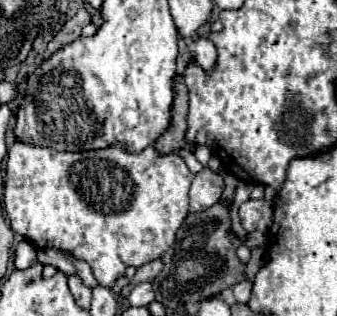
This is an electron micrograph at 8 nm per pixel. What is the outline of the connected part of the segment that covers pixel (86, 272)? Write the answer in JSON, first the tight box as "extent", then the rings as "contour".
{"extent":[38,249,96,287],"contour":[[[38,249],[38,261],[42,265],[52,265],[56,267],[58,271],[66,273],[66,275],[72,275],[76,273],[88,287],[96,287],[96,279],[92,275],[92,269],[86,261],[82,259],[76,259],[74,255],[66,253],[66,251],[58,251],[58,249]]]}

